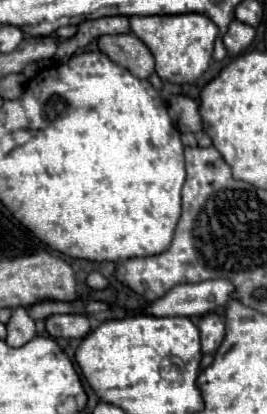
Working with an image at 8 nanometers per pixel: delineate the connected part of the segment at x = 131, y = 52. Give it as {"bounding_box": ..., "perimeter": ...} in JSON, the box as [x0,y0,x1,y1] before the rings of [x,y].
{"bounding_box":[99,34,155,78],"perimeter":[[[135,34],[101,36],[99,50],[105,52],[115,64],[127,68],[137,78],[149,78],[155,68],[153,54]]]}

